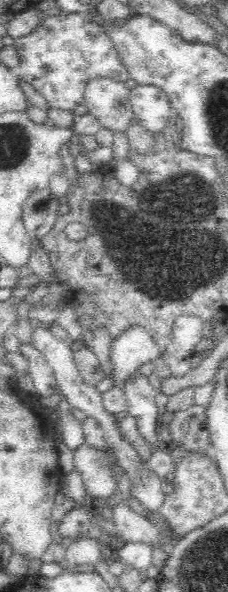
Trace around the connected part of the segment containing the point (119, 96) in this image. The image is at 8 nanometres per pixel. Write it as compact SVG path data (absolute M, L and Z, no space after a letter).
M94 76L87 80L83 104L92 118L115 132L126 131L133 119L130 90L124 82L112 76Z

